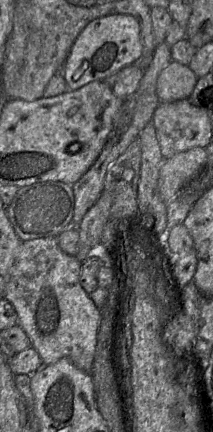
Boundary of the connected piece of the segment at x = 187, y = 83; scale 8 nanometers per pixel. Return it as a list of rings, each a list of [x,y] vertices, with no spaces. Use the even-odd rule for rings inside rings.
[[[171,60],[160,72],[156,95],[160,102],[188,99],[197,82],[197,76],[187,65]]]

